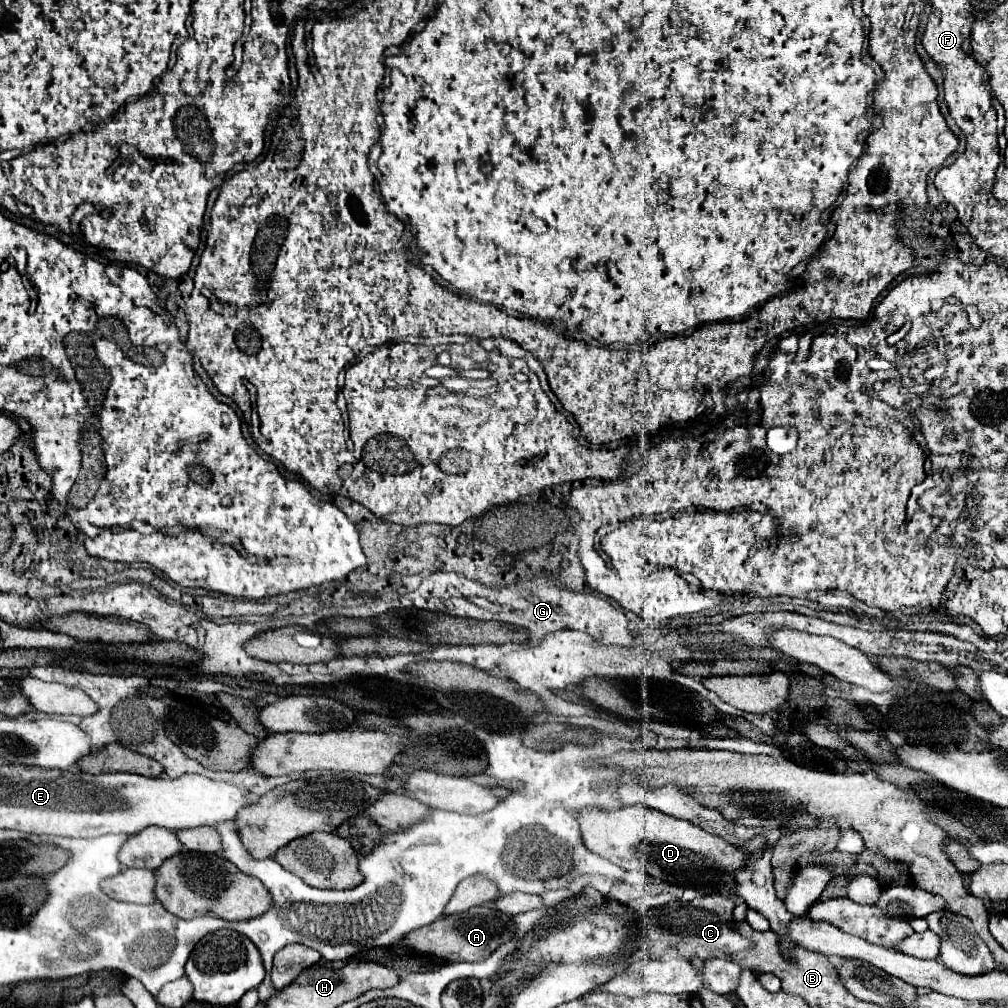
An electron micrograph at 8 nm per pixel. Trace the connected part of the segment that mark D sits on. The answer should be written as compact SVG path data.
M645 805L623 807L611 813L591 809L581 813L579 823L583 843L593 853L613 861L627 871L645 871L661 881L679 887L693 887L701 893L733 895L737 889L733 873L747 863L745 851L731 845L723 837L705 833L689 821L663 815L661 811L653 811Z

